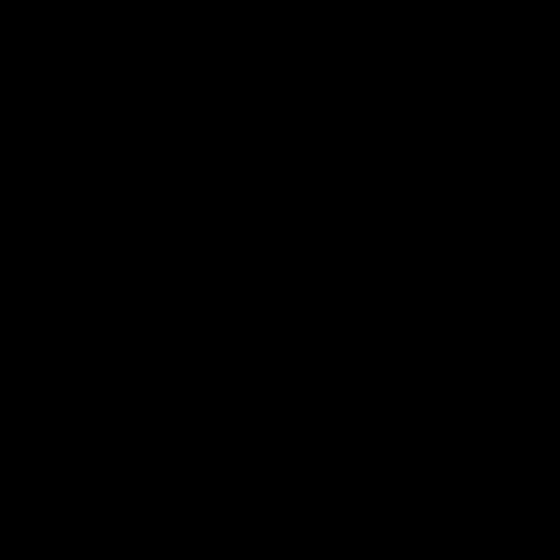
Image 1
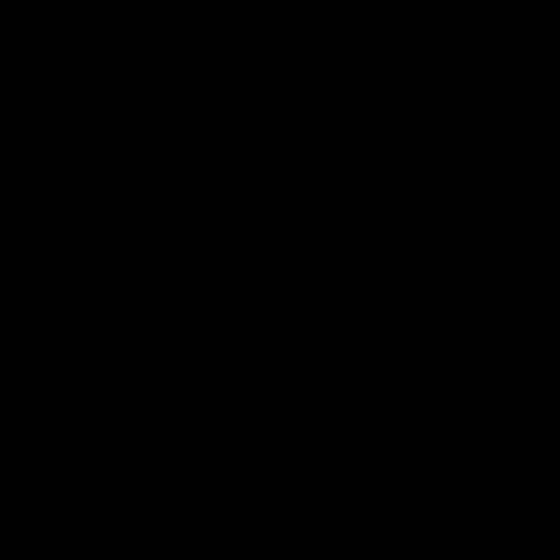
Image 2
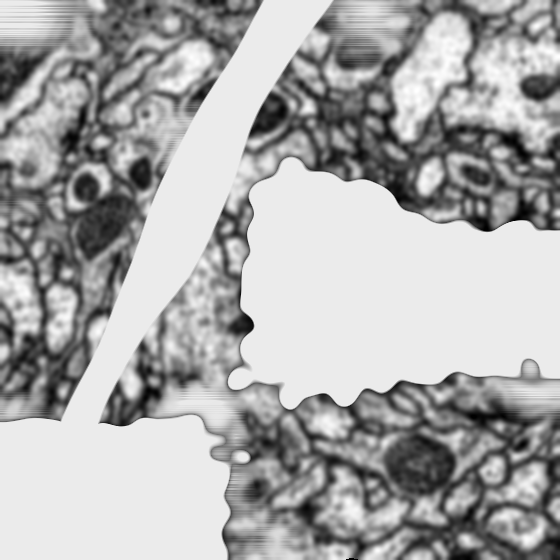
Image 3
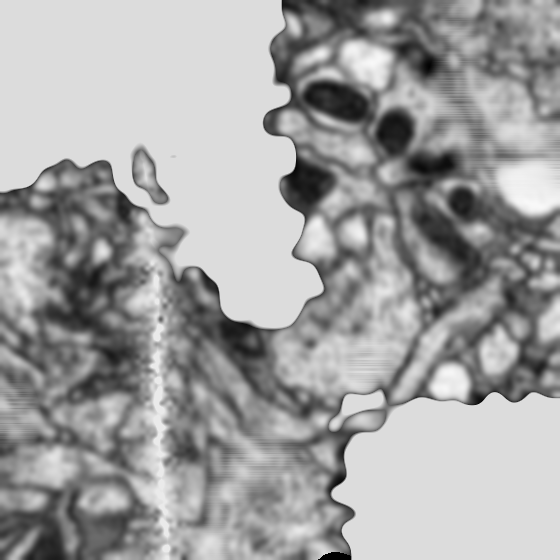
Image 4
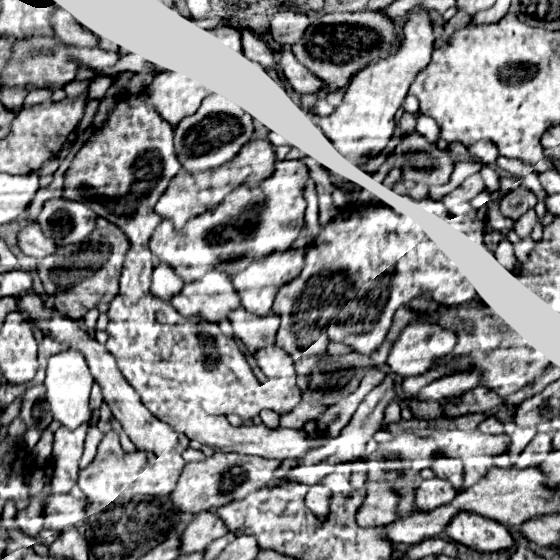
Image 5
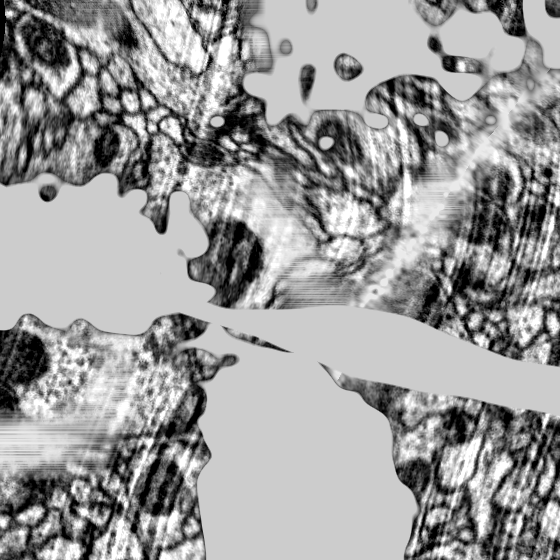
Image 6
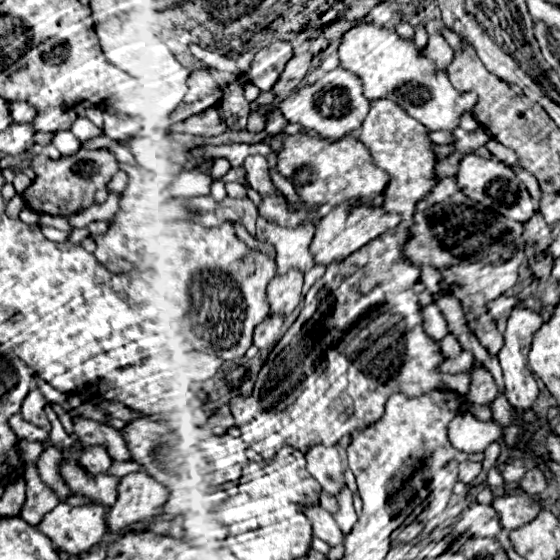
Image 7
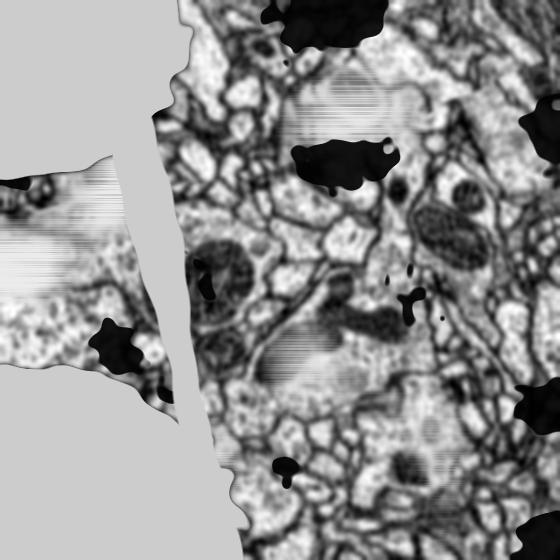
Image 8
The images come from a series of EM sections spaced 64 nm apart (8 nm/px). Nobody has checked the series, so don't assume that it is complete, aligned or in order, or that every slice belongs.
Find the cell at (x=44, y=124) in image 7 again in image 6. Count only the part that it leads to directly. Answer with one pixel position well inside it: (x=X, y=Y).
(x=108, y=84)

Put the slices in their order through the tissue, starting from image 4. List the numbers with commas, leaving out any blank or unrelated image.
4, 5, 3, 8, 7, 6

